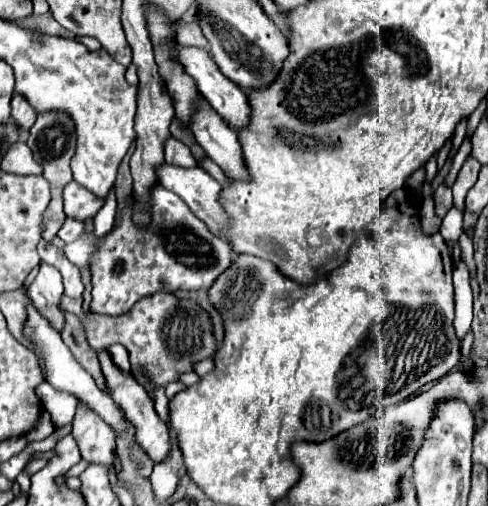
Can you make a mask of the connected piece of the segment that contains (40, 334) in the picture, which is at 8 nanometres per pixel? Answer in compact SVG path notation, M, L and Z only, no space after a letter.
M33 305L27 307L27 313L29 313L29 321L27 321L27 325L25 325L25 335L39 347L39 351L41 351L41 355L43 355L43 359L45 359L45 365L47 365L47 381L49 381L57 391L71 393L71 395L75 395L77 399L85 401L85 403L87 403L93 411L97 411L117 433L123 433L123 431L125 431L125 419L123 419L121 411L117 411L117 405L113 403L113 399L107 397L103 391L97 389L93 377L73 359L73 355L71 355L69 347L63 343L61 335L57 335L57 331L55 331L41 315L37 315L37 311L35 311Z

